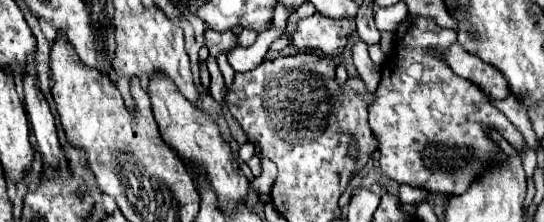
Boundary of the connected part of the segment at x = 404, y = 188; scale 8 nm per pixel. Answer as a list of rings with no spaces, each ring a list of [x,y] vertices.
[[[400,185],[399,187],[399,197],[402,203],[416,206],[416,203],[425,202],[428,196],[429,193],[420,188],[415,188],[409,185]]]

